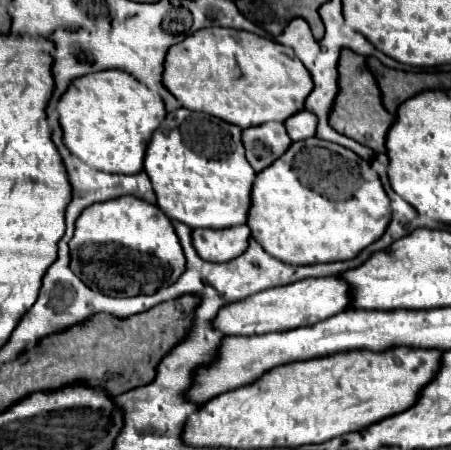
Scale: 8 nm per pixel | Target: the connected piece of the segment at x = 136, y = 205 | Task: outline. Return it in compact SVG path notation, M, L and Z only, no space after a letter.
M120 196L82 210L70 240L70 270L94 292L114 298L154 294L170 286L184 270L186 258L170 218L134 196Z

